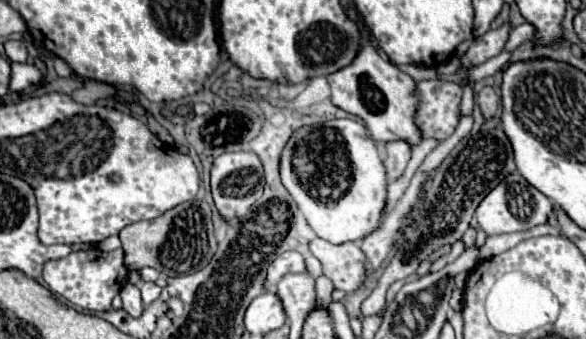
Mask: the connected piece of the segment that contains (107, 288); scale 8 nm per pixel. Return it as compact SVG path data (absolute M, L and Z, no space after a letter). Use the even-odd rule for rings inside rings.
M86 249L86 251L72 251L64 259L46 261L42 269L42 279L46 281L48 289L54 295L60 295L72 305L78 305L86 311L100 313L112 309L112 299L126 285L128 273L130 271L124 263L124 249L116 249L116 251Z

